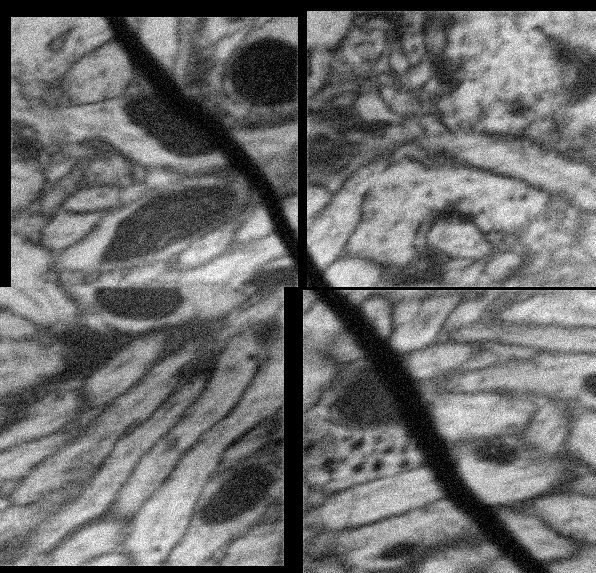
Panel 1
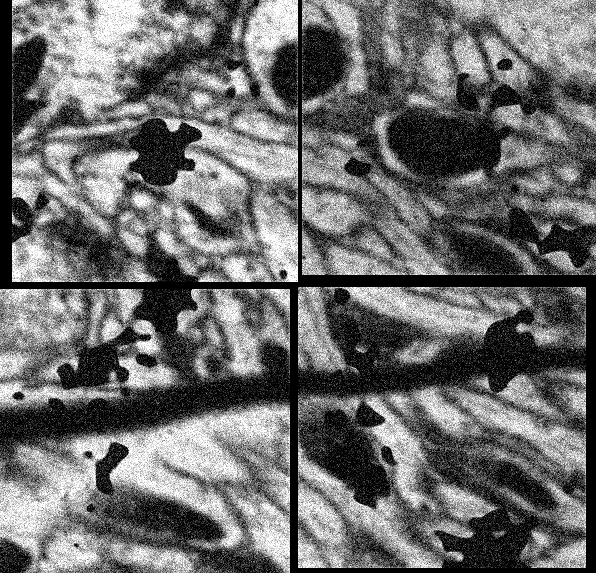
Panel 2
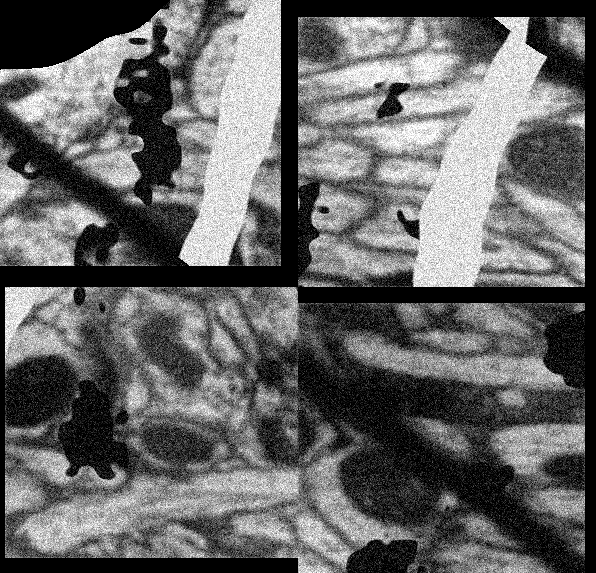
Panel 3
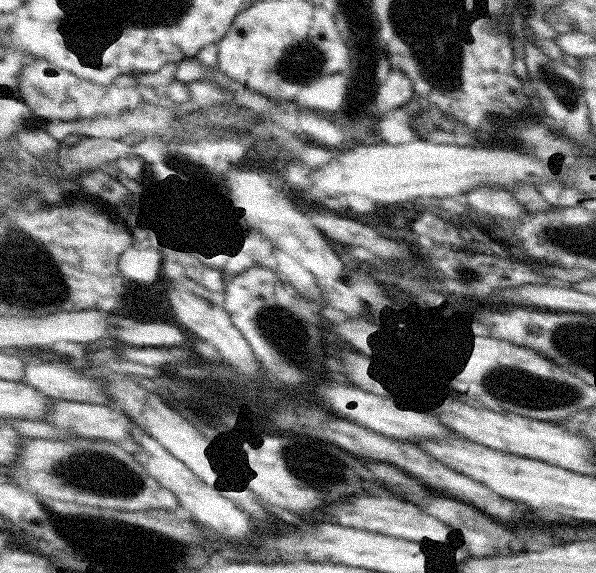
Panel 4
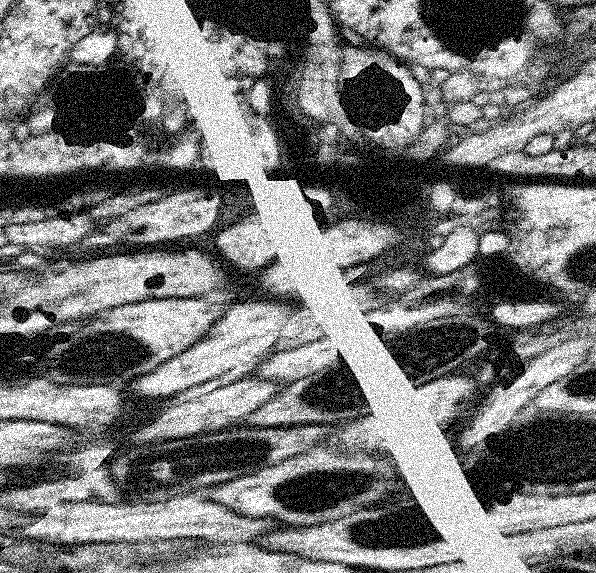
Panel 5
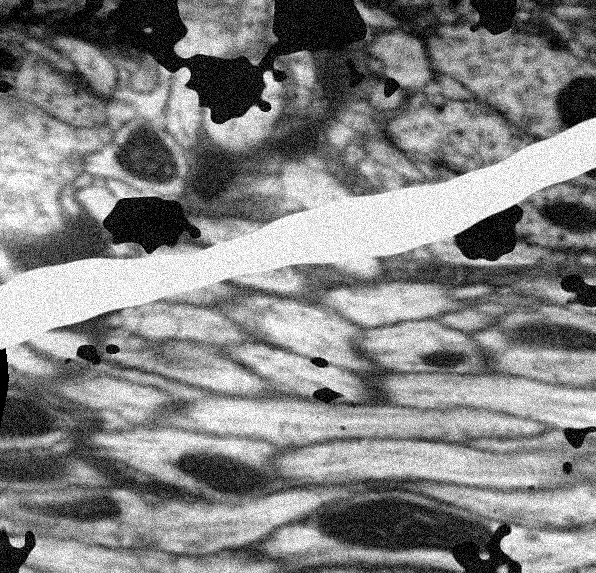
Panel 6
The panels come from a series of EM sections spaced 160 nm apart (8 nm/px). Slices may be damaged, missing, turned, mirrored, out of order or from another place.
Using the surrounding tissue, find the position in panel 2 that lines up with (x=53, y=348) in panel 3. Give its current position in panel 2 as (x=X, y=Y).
(x=316, y=29)

